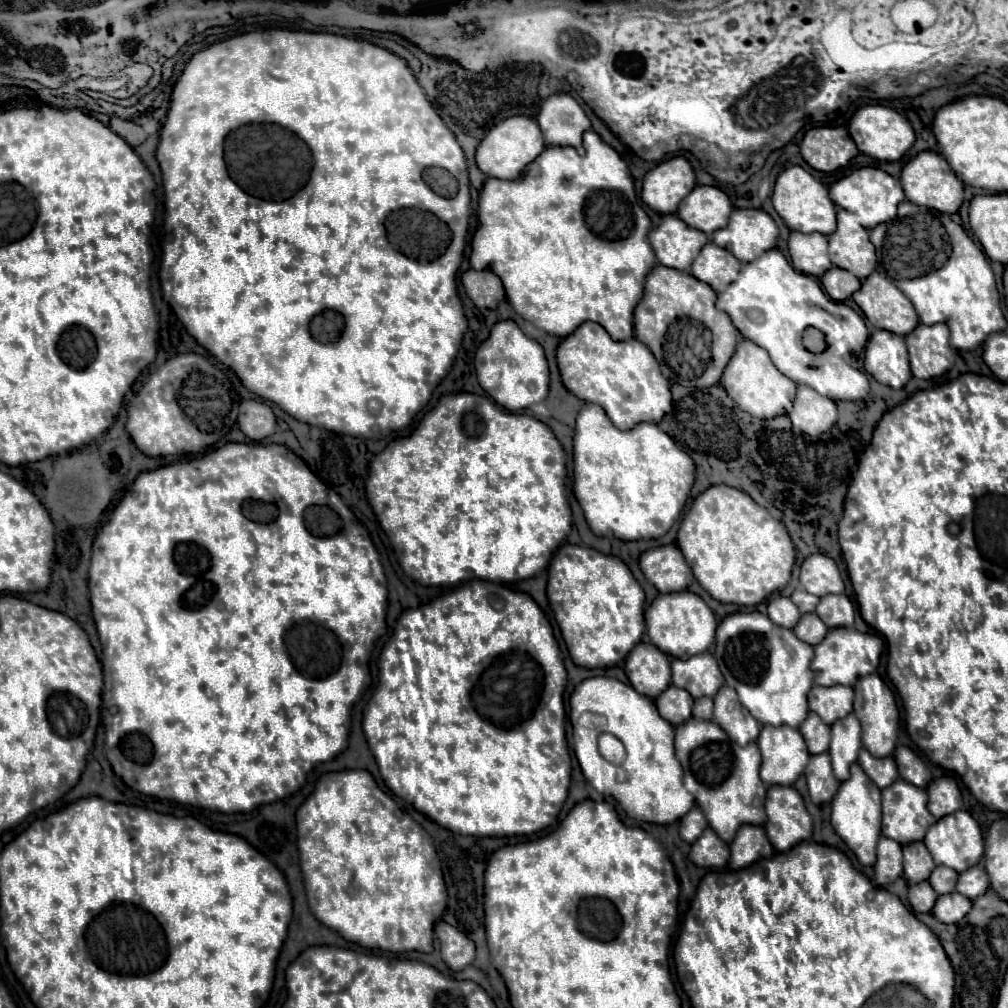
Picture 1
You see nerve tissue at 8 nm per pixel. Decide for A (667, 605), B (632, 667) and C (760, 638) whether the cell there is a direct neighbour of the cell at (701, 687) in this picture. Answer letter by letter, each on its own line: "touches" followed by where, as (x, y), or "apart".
A: touches (692, 656)
B: touches (671, 670)
C: touches (718, 666)

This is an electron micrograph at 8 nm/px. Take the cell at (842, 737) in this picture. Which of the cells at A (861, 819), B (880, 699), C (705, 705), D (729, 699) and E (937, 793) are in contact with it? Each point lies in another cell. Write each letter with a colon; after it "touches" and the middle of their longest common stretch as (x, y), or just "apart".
A: touches (849, 773)
B: touches (860, 727)
C: apart
D: apart
E: apart

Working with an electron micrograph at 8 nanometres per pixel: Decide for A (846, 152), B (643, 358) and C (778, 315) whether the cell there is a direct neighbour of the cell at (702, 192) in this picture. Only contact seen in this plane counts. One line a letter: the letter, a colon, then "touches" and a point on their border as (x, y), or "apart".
A: apart
B: apart
C: apart

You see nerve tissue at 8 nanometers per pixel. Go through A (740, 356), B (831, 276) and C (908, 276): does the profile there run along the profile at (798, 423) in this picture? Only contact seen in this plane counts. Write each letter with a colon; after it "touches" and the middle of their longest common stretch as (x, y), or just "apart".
A: touches (793, 399)
B: apart
C: apart

